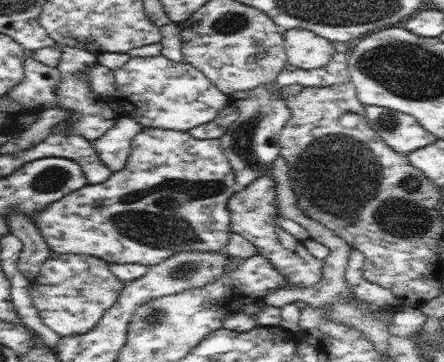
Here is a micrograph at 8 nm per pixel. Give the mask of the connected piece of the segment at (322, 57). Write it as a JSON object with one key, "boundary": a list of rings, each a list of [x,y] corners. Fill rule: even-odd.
{"boundary":[[[302,28],[283,31],[287,63],[302,69],[324,67],[335,52],[335,45],[325,37]]]}

